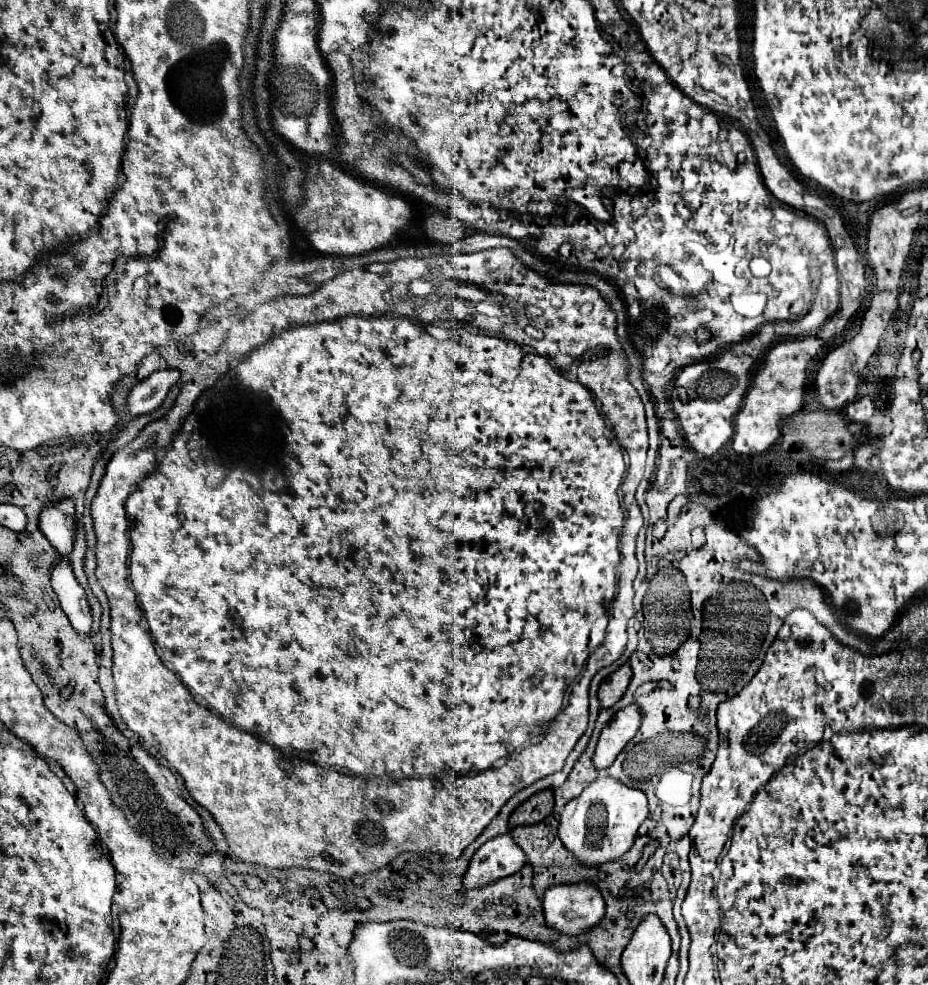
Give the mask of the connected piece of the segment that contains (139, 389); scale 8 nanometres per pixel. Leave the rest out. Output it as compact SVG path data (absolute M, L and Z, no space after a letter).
M175 368L153 372L149 378L139 382L131 390L131 394L127 398L127 412L131 416L139 416L139 414L149 414L155 408L159 408L167 396L169 388L179 380L179 376L181 376L181 372Z

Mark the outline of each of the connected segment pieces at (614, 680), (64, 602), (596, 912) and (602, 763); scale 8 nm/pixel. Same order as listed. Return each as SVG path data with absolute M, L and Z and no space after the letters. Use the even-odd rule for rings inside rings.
M623 664L619 670L615 670L609 678L605 678L599 686L599 700L603 708L611 708L627 690L629 680L631 680L631 666Z
M59 560L51 568L51 588L59 596L63 612L69 616L73 628L81 634L91 632L91 610L81 590L79 582L73 576L73 568L67 560Z
M593 882L555 884L545 890L543 896L545 918L551 928L563 934L581 934L593 928L605 916L605 900ZM575 912L575 920L567 920L565 914Z
M629 704L625 708L621 708L603 728L599 742L597 742L597 750L593 756L595 768L597 770L607 770L613 760L619 756L619 752L625 748L625 744L637 734L639 726L641 726L641 710L637 704Z

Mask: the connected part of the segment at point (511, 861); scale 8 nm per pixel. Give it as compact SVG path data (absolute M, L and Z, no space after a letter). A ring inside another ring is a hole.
M501 834L487 840L471 858L465 888L479 888L515 874L527 864L523 850L515 844L511 834Z

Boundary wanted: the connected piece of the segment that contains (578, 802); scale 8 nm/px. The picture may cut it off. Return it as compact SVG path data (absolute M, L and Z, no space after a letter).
M601 774L577 798L565 804L559 818L559 838L567 850L583 860L585 866L599 866L619 858L631 848L637 828L647 816L647 796L643 790L625 786L617 778Z

